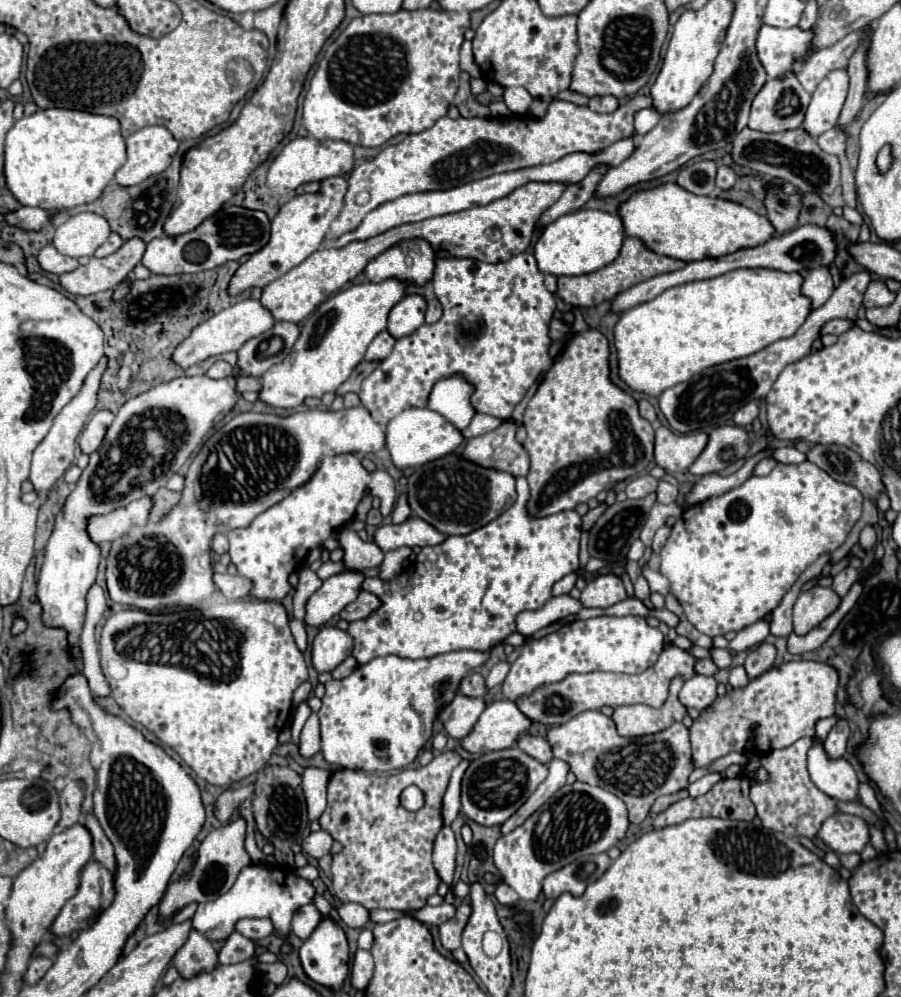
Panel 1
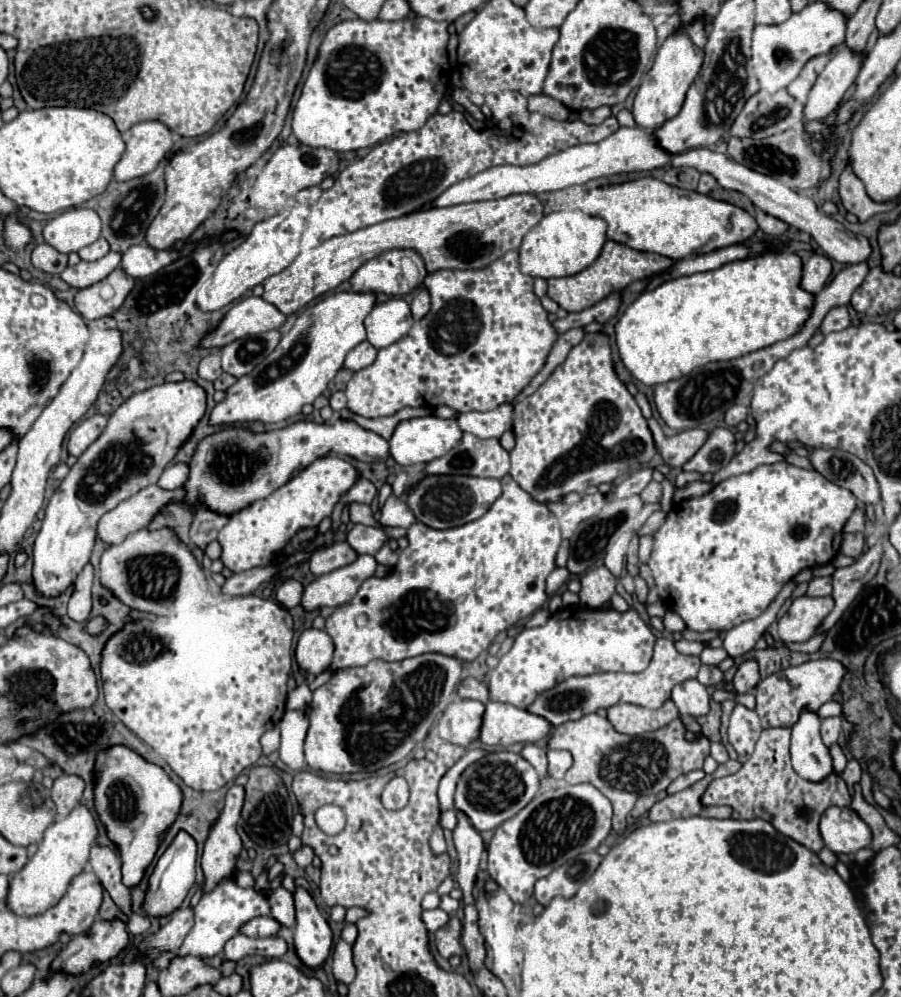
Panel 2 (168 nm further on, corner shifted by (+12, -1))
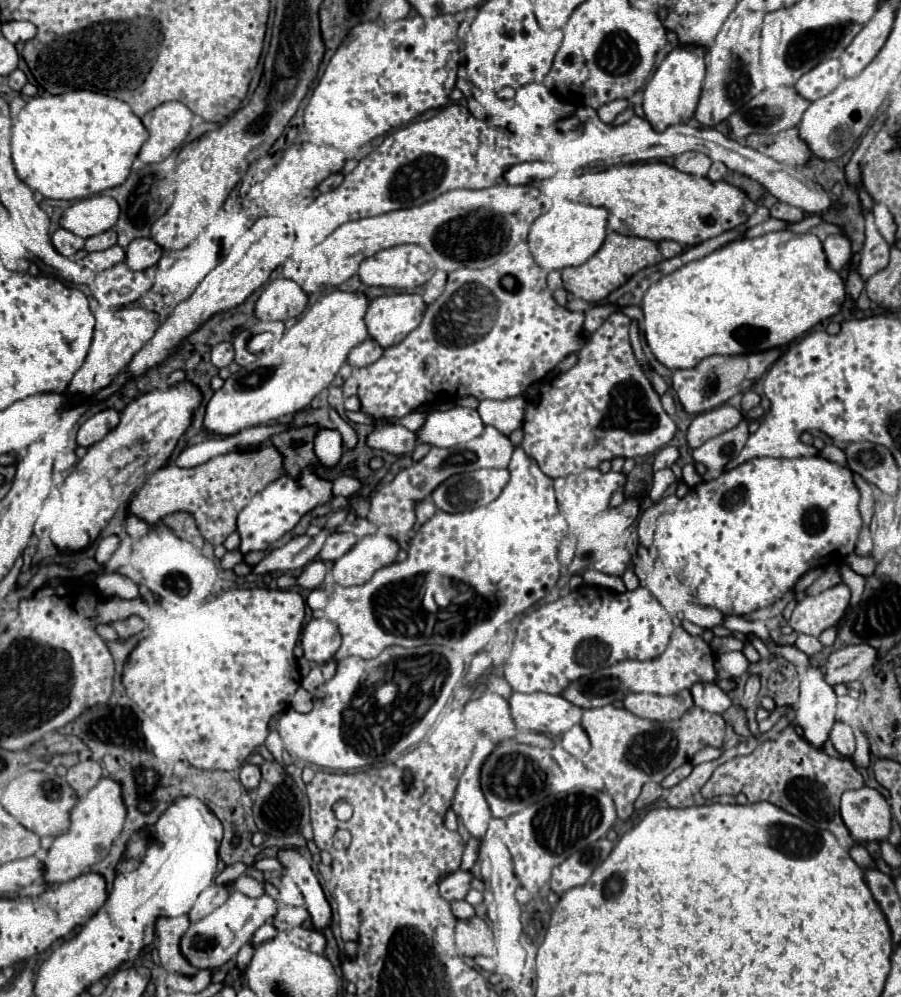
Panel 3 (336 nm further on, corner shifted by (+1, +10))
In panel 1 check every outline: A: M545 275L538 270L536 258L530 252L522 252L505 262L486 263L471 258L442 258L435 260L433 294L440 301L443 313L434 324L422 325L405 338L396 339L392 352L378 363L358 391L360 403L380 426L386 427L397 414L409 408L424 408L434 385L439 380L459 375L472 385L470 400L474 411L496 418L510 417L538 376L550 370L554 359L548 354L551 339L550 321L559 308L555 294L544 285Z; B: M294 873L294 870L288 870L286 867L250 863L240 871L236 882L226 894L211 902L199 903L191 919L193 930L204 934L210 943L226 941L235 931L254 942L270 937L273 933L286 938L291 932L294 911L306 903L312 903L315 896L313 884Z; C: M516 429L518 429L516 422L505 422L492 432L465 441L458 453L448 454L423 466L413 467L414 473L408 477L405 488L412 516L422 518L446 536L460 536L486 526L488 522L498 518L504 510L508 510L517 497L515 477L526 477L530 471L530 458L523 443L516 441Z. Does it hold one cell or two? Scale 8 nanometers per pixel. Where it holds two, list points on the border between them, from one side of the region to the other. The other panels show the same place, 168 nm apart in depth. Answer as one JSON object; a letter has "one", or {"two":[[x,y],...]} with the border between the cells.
{"A":"one","B":{"two":[[235,930],[235,924],[244,917],[267,917],[272,922],[275,932]]},"C":{"two":[[457,454],[477,465],[505,471],[514,477]]}}

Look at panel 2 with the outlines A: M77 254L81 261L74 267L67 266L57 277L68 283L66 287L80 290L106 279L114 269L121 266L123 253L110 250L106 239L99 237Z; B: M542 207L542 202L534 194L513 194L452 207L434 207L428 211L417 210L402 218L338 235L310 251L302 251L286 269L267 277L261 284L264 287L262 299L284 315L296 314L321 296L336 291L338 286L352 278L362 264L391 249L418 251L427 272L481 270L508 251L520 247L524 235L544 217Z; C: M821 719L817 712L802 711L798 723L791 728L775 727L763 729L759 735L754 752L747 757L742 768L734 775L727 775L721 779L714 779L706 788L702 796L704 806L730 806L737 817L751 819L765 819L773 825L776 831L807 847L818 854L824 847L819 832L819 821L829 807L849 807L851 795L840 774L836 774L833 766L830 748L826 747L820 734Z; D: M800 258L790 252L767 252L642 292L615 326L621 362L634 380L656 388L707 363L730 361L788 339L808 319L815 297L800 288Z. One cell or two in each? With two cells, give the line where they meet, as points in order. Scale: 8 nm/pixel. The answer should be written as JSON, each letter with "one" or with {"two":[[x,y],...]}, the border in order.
{"A":{"two":[[111,250],[95,260],[81,260]]},"B":"one","C":{"two":[[791,728],[789,755],[793,770],[811,782],[820,782],[827,775],[834,772]]},"D":"one"}

